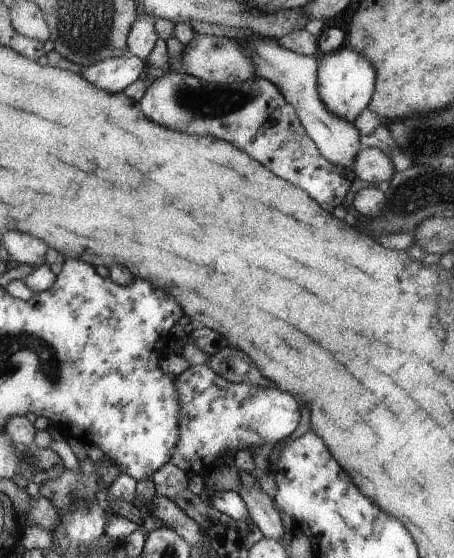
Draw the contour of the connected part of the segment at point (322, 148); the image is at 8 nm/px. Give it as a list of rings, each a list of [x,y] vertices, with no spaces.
[[[251,35],[246,39],[237,40],[237,42],[240,42],[244,53],[252,59],[252,63],[256,67],[256,75],[276,83],[280,93],[296,107],[296,113],[300,115],[305,130],[308,130],[320,153],[334,165],[351,171],[358,152],[363,148],[360,141],[361,134],[353,123],[336,117],[320,101],[319,93],[316,90],[319,57],[297,54],[283,48],[276,39],[265,39],[259,35]]]

